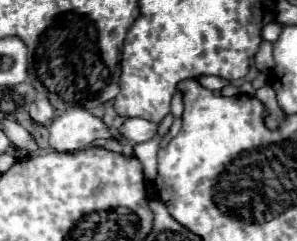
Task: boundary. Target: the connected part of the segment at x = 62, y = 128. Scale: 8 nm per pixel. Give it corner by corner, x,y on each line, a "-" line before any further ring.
82,107
66,109
62,115
52,119
48,127
48,143
54,151
78,151
88,147
96,139
106,139
108,127
102,119
94,117

